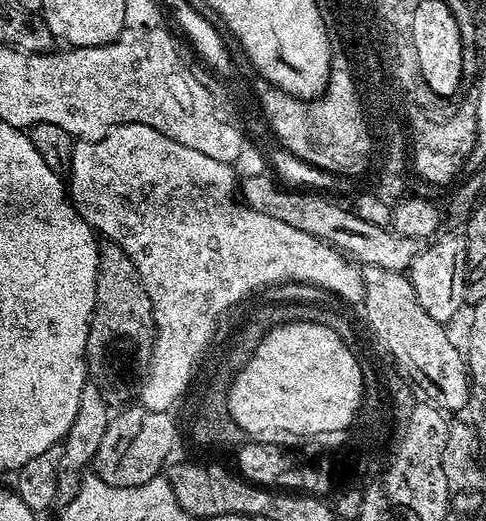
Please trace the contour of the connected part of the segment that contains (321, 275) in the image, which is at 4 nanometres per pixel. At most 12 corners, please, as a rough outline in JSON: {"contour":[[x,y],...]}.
{"contour":[[153,127],[72,147],[71,204],[133,259],[174,410],[217,322],[360,266],[235,198],[234,168]]}

